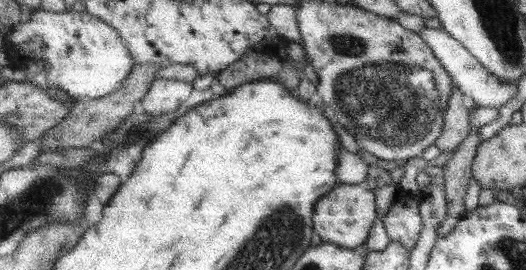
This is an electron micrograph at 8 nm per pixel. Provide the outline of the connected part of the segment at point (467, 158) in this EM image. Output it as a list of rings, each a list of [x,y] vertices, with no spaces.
[[[476,128],[468,133],[466,139],[448,157],[442,168],[446,201],[448,201],[448,218],[444,219],[438,229],[438,237],[444,238],[450,235],[458,222],[464,219],[468,213],[466,209],[466,195],[468,195],[468,183],[470,182],[471,166],[476,155],[478,145],[482,142],[480,133],[483,129]]]

